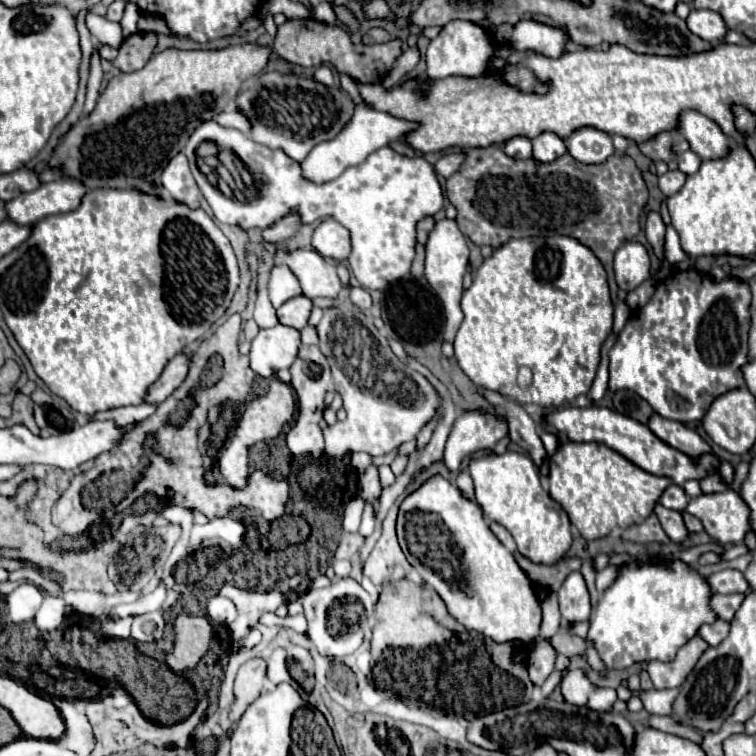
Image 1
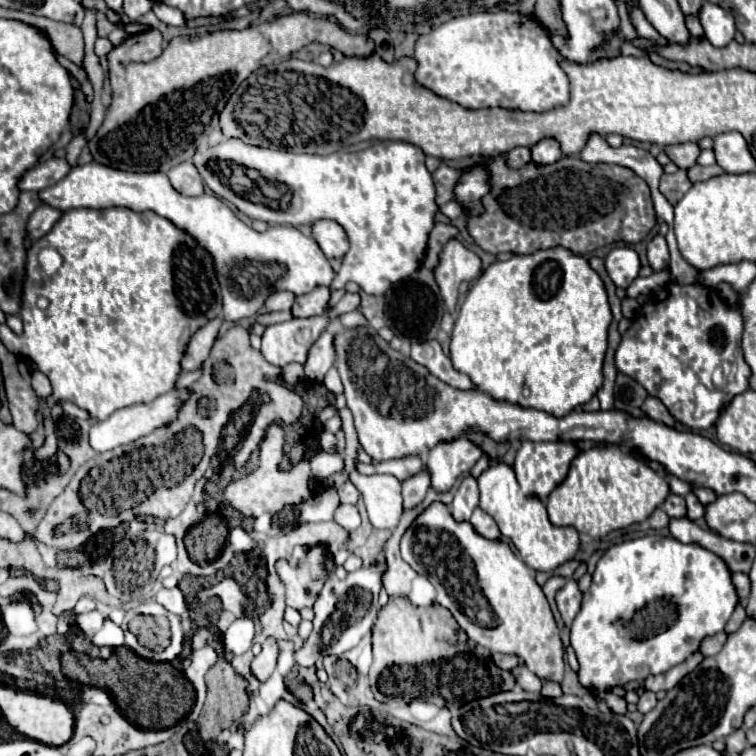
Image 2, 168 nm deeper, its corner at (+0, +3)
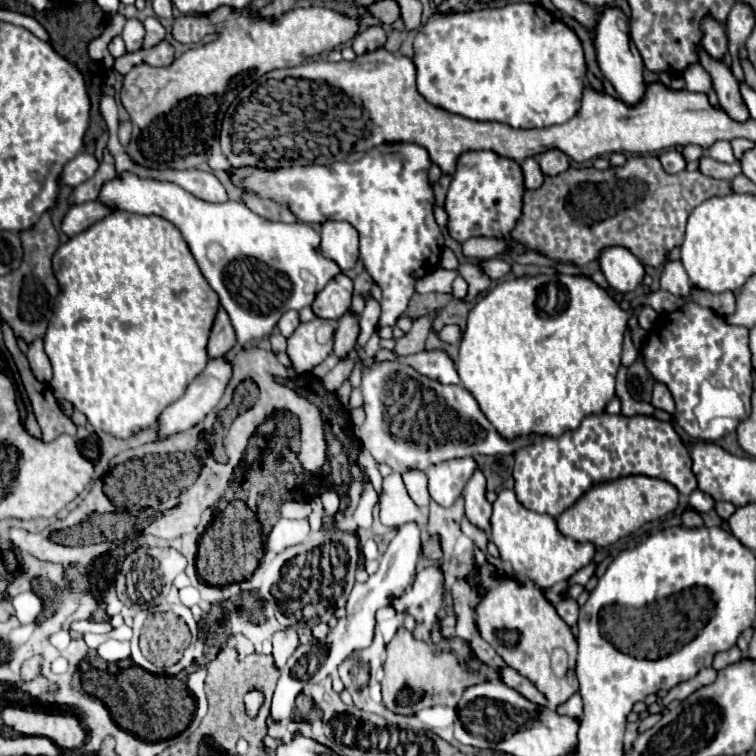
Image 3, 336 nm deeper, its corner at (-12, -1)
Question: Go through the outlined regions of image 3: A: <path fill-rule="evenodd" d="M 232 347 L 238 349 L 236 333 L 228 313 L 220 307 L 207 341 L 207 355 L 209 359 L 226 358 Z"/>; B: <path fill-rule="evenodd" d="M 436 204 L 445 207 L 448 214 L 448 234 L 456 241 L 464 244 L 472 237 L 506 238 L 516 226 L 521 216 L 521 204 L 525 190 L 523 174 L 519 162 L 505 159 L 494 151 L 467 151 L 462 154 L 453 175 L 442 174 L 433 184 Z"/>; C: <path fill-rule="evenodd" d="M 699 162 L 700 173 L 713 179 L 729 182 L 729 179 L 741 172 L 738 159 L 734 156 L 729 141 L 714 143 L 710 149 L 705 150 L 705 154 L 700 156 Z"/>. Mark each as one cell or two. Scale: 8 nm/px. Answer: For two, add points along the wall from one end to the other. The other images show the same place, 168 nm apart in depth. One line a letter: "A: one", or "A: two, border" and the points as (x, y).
A: one
B: two, border (453, 175), (447, 188), (444, 200), (445, 206)
C: two, border (704, 154), (708, 154), (720, 162), (737, 161)

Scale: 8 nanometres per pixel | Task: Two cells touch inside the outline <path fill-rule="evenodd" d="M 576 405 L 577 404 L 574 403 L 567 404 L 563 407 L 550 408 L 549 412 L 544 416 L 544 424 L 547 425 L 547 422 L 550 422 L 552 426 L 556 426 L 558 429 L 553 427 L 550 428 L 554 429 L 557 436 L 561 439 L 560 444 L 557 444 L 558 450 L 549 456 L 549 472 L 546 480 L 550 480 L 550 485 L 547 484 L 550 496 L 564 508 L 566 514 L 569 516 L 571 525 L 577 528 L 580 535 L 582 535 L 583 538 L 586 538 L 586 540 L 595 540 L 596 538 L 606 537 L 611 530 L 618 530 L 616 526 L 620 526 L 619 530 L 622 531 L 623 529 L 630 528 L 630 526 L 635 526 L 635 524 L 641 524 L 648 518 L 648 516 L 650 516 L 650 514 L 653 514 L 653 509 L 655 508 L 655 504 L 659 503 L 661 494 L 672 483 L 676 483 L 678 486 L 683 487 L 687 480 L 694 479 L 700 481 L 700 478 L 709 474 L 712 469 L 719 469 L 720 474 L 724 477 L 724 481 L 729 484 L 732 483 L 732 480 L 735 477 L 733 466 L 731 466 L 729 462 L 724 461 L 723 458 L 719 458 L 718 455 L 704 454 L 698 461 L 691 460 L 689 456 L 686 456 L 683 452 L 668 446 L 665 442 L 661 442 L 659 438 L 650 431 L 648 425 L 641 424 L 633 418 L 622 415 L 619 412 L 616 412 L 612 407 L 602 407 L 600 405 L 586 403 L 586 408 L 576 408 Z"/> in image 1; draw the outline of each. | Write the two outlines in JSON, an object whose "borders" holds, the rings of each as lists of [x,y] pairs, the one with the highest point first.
{"borders":[[[[574,403],[567,404],[563,407],[550,408],[549,412],[544,416],[544,424],[547,425],[547,422],[550,422],[552,426],[556,426],[558,429],[553,427],[550,428],[555,430],[557,436],[561,440],[568,439],[569,441],[576,443],[603,443],[610,447],[611,450],[616,450],[616,452],[628,458],[630,462],[636,464],[636,466],[642,468],[642,470],[648,472],[649,474],[670,478],[673,483],[676,483],[681,487],[683,487],[687,480],[694,479],[700,481],[700,478],[706,476],[706,474],[709,474],[712,469],[719,469],[720,474],[724,477],[724,481],[729,484],[732,483],[732,480],[735,477],[733,466],[731,466],[729,462],[724,461],[723,458],[719,458],[718,455],[704,454],[704,456],[698,459],[698,461],[691,460],[689,456],[686,456],[683,452],[668,446],[665,442],[661,442],[659,438],[653,434],[652,431],[650,431],[648,425],[641,424],[633,418],[622,415],[619,412],[616,412],[612,407],[602,407],[600,405],[586,403],[586,408],[576,408],[576,405],[577,404]]],[[[561,440],[558,450],[549,456],[546,480],[550,496],[569,516],[571,525],[586,540],[606,537],[611,530],[641,524],[653,514],[661,494],[673,483],[670,478],[649,474],[622,454],[599,442],[576,443]]]]}

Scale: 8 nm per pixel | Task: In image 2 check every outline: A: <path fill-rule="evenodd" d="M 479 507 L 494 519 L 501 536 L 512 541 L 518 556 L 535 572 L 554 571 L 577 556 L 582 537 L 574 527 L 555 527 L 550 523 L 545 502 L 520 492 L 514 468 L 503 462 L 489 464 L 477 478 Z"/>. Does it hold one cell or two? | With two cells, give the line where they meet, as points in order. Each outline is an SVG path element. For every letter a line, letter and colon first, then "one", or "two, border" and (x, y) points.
A: one

